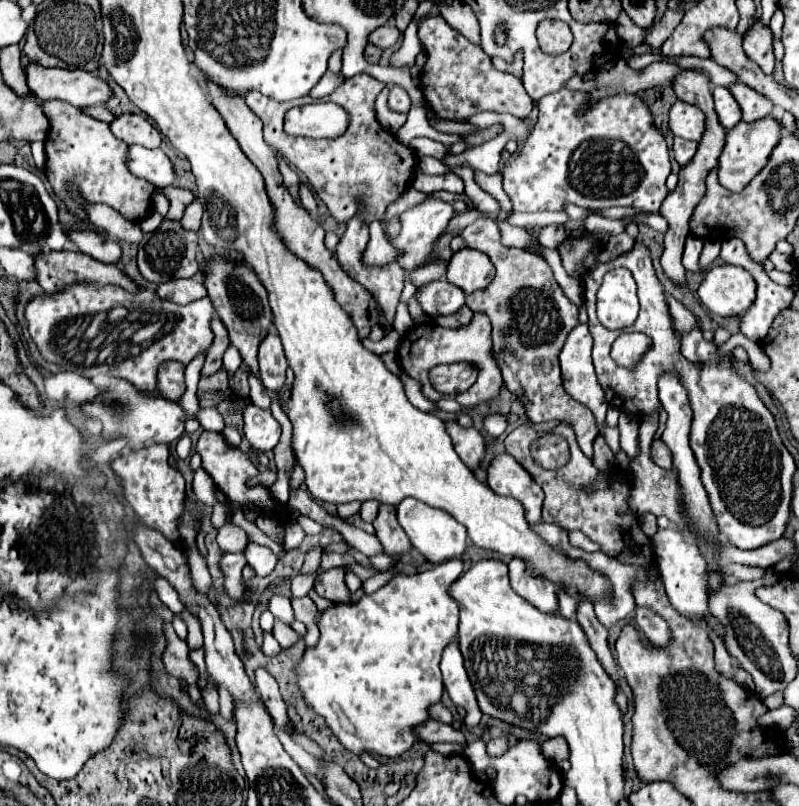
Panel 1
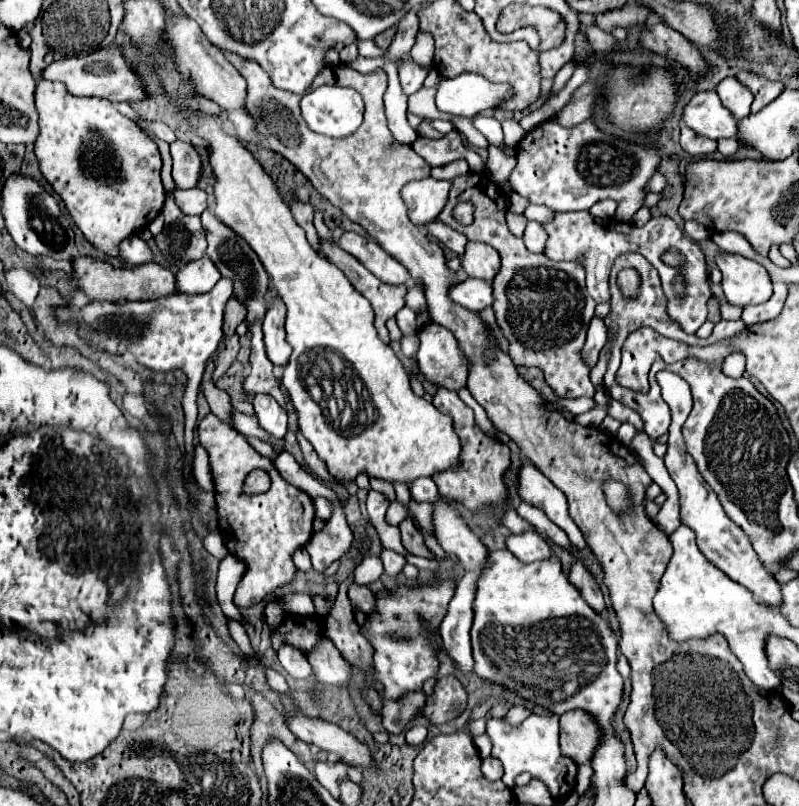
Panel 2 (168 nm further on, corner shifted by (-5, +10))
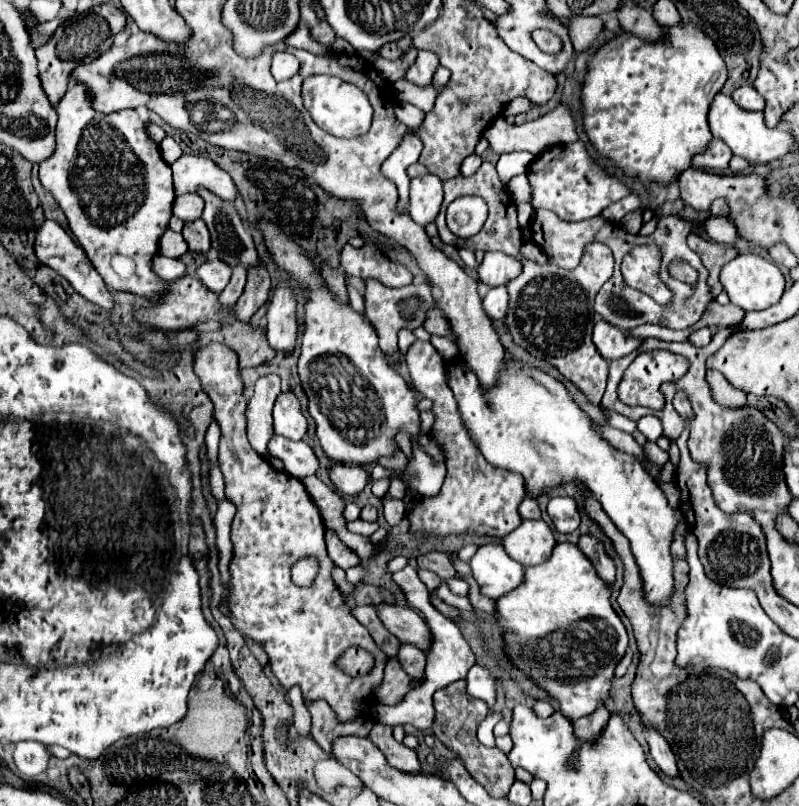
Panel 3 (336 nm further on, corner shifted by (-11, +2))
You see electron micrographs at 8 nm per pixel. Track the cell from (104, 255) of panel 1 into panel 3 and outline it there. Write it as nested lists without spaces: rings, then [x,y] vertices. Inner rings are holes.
[[[156,256],[154,260],[154,268],[156,274],[168,282],[176,282],[178,278],[186,276],[186,264],[182,260],[174,260],[174,258],[166,258],[166,256]]]

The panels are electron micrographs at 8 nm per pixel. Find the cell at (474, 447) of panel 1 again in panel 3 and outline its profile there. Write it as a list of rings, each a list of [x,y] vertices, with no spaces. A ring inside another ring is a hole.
[[[416,340],[406,354],[406,364],[412,378],[412,388],[420,396],[432,400],[432,434],[436,436],[448,466],[448,474],[440,492],[436,496],[422,496],[412,506],[408,514],[410,532],[424,538],[430,534],[438,538],[450,534],[504,538],[516,526],[520,526],[522,518],[518,514],[518,504],[526,496],[524,480],[516,472],[488,464],[472,440],[468,440],[468,432],[464,432],[464,424],[460,424],[460,412],[456,412],[452,392],[448,392],[448,384],[444,384],[444,360],[430,342]]]

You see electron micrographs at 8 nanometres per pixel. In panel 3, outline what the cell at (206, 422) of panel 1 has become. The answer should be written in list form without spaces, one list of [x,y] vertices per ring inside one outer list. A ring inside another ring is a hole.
[[[274,436],[270,452],[274,458],[280,458],[284,462],[284,470],[296,478],[312,476],[318,470],[318,458],[314,450],[302,440],[294,442],[284,436]]]

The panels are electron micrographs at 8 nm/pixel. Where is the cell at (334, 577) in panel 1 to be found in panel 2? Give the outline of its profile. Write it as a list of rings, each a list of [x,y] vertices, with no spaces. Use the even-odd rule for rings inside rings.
[[[352,582],[348,586],[348,598],[352,602],[352,606],[360,608],[362,612],[372,612],[374,608],[374,592],[368,586],[358,586],[356,582]]]

